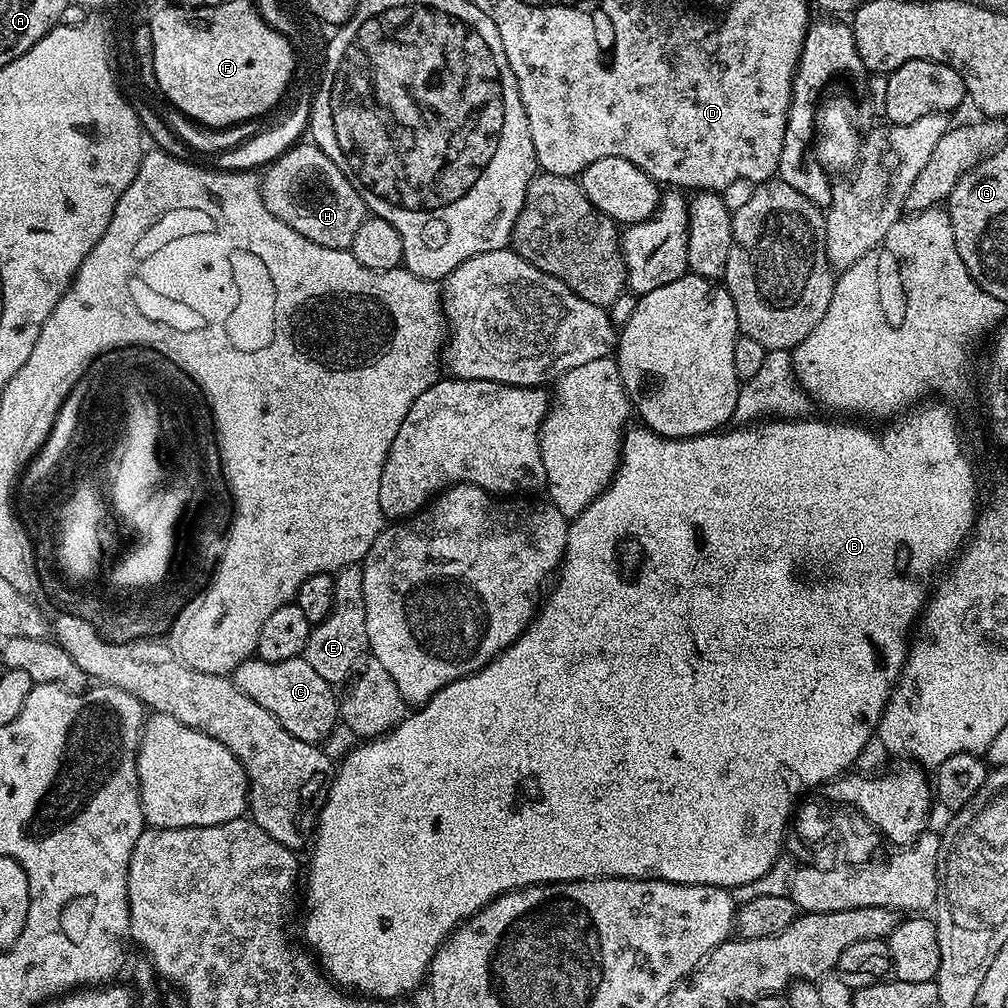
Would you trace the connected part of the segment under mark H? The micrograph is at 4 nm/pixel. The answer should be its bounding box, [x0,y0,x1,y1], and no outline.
[260,142,366,249]

